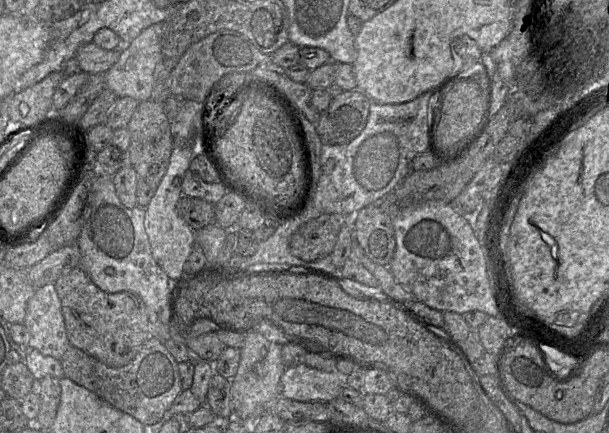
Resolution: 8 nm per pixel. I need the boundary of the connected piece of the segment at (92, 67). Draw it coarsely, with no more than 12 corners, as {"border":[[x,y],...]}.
{"border":[[91,42],[76,58],[82,73],[108,73],[121,49],[105,49]]}

